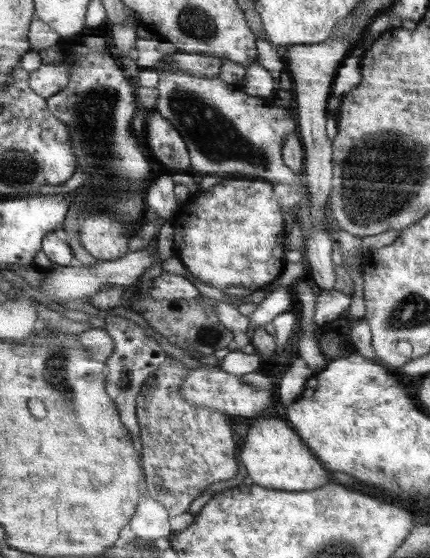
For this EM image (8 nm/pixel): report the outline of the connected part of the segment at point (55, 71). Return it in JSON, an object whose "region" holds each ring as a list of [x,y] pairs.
{"region":[[[42,64],[36,71],[31,71],[28,84],[33,92],[39,93],[45,100],[64,90],[71,82],[69,67],[61,65]]]}

